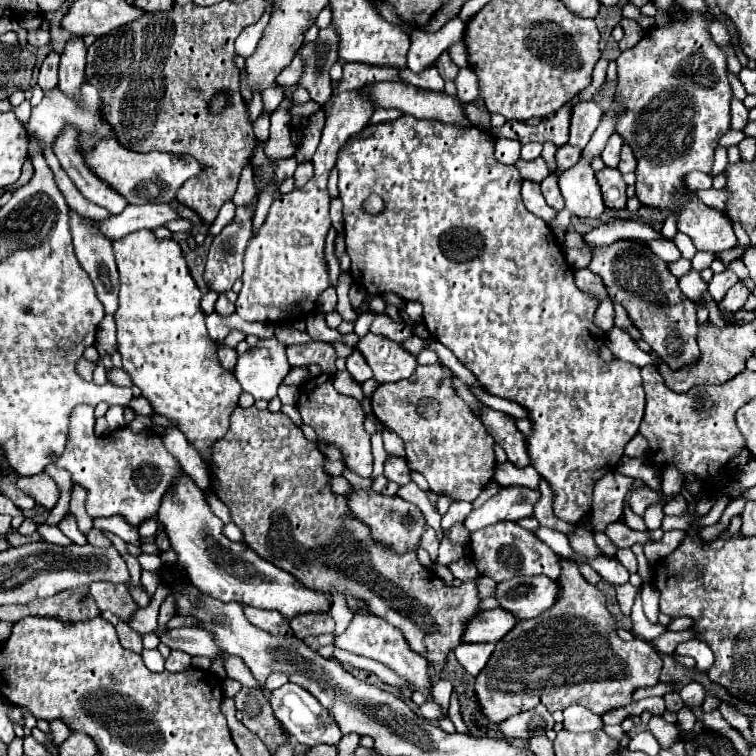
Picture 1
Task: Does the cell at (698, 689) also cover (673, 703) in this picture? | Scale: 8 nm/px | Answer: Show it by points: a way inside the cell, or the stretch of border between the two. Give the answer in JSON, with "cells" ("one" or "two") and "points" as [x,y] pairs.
{"cells":"two","points":[[679,693],[680,698],[684,700],[684,704],[686,704],[686,707]]}

